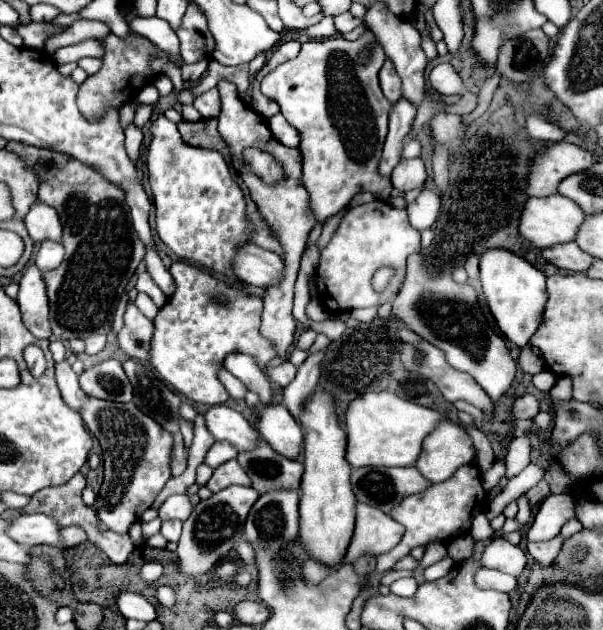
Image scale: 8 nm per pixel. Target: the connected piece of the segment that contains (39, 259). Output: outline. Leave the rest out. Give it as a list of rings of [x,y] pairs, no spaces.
[[[43,242],[35,256],[35,264],[41,268],[41,272],[55,270],[61,264],[61,260],[63,260],[63,246],[55,242]]]

